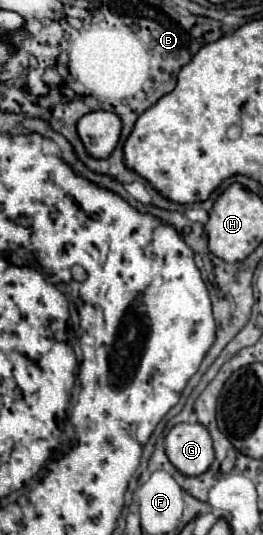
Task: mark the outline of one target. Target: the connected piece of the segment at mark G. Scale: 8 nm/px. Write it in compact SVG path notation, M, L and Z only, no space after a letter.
M177 424L165 438L169 462L185 476L203 474L215 460L213 440L201 424Z

